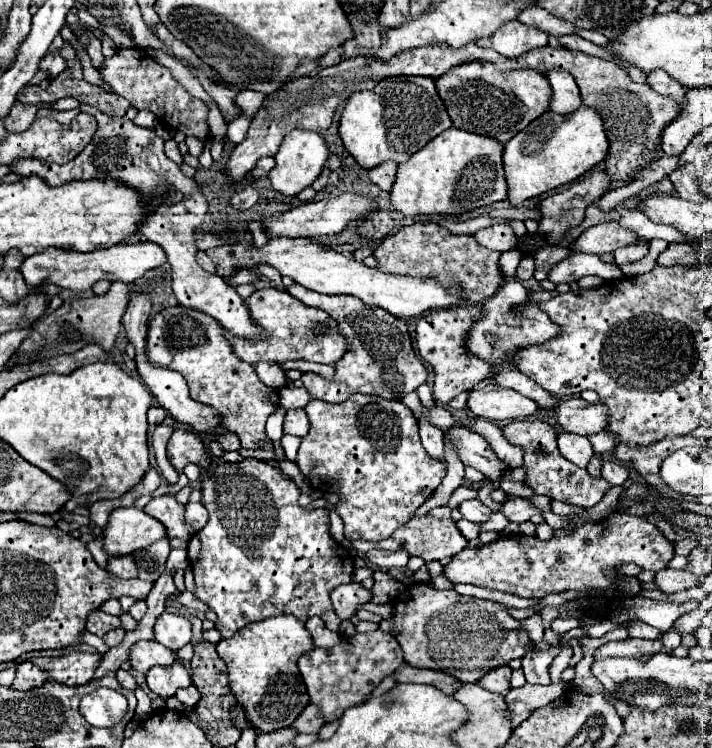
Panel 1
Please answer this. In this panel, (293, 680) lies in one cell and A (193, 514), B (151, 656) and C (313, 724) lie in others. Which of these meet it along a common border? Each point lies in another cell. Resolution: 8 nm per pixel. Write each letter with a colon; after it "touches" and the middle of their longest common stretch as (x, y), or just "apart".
A: apart
B: apart
C: touches (300, 713)

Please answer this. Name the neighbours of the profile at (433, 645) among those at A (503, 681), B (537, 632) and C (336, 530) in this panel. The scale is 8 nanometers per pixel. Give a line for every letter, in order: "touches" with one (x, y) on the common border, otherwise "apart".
A: touches (492, 669)
B: touches (527, 633)
C: apart

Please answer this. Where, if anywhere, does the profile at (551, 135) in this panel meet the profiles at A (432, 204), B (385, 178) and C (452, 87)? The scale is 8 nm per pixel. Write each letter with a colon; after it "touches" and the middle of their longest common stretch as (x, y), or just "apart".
A: touches (503, 172)
B: apart
C: touches (527, 126)

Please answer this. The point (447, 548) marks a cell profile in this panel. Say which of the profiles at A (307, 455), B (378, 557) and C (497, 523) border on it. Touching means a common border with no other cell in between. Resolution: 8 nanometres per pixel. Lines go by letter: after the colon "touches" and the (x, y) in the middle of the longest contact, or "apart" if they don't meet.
A: touches (386, 537)
B: touches (389, 550)
C: apart

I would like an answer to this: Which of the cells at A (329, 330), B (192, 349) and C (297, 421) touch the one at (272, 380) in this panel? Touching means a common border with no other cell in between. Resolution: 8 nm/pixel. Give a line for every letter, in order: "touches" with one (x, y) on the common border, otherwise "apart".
A: touches (265, 361)
B: touches (263, 381)
C: apart

